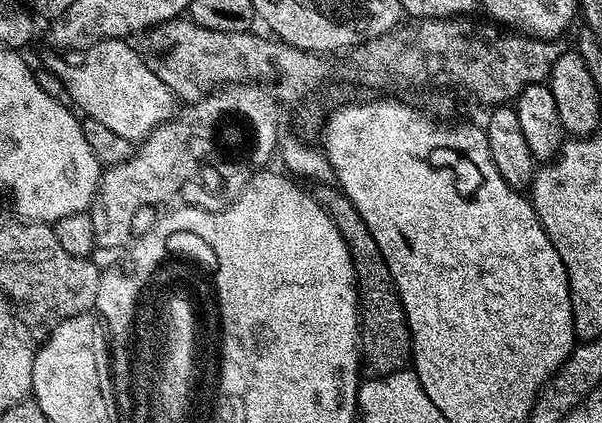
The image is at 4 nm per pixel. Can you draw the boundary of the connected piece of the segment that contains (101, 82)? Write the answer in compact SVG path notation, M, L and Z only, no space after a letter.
M104 38L87 45L87 50L54 52L58 54L48 55L44 66L60 76L70 102L85 117L100 120L100 124L132 144L141 144L154 129L175 117L176 99L168 84L148 68L145 57L130 44L121 38Z

